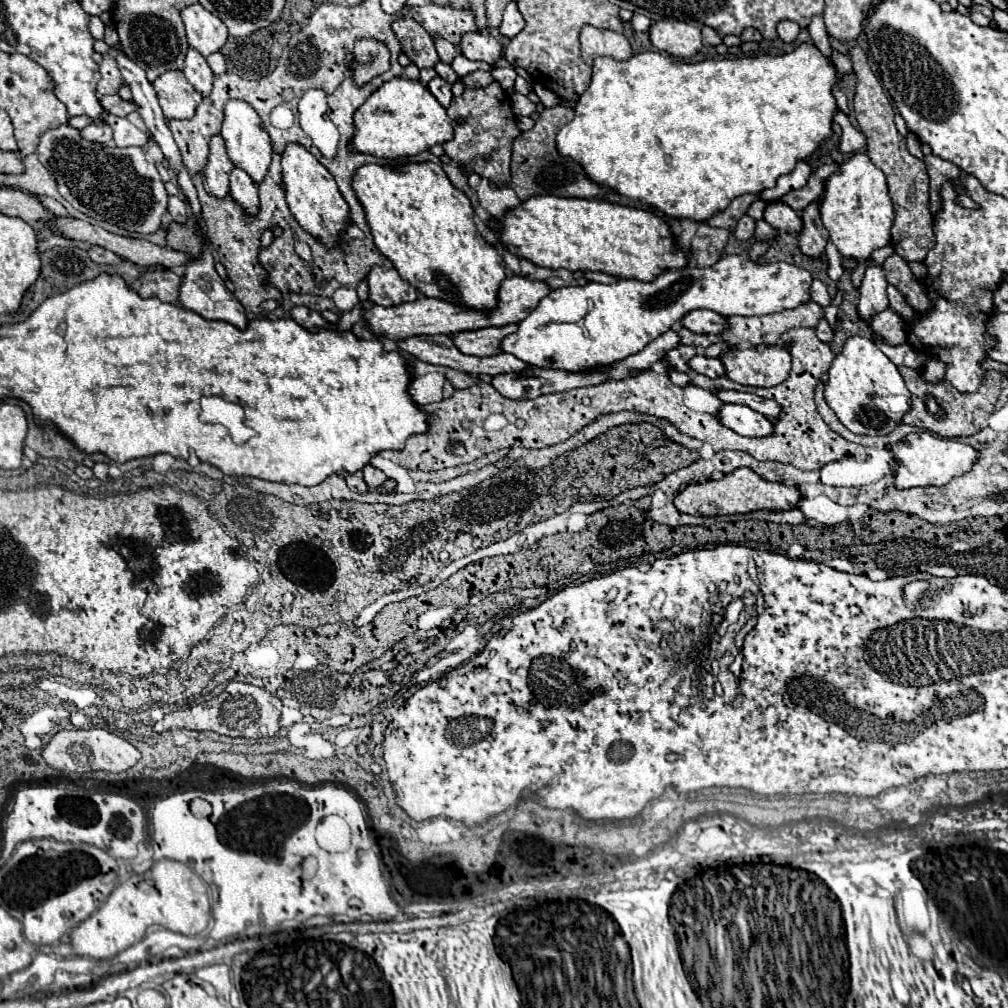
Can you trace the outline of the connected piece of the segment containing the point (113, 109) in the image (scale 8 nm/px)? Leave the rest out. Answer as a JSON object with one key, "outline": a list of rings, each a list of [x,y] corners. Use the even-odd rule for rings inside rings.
{"outline":[[[103,96],[99,102],[101,102],[103,110],[109,112],[109,114],[113,114],[113,116],[127,116],[129,112],[137,110],[133,102],[125,102],[119,96]]]}

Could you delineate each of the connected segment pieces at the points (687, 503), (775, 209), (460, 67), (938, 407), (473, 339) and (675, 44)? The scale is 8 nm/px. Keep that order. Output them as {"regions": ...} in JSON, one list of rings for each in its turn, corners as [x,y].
{"regions":[[[[737,468],[725,474],[721,480],[707,480],[703,484],[685,486],[673,500],[675,508],[683,514],[693,516],[725,516],[725,514],[747,514],[753,510],[791,510],[801,500],[795,486],[779,482],[767,482],[759,478],[751,468]]],[[[771,202],[767,206],[765,222],[769,222],[775,230],[789,232],[789,234],[799,234],[801,228],[803,228],[803,222],[797,216],[797,212],[783,202]]],[[[457,54],[457,58],[453,60],[451,68],[453,68],[459,76],[467,76],[467,74],[473,72],[473,70],[493,70],[493,64],[487,64],[487,62],[471,62],[471,60],[463,58],[461,54]]],[[[901,366],[899,368],[907,390],[911,392],[911,410],[903,416],[903,424],[911,424],[917,428],[925,428],[937,436],[943,438],[961,438],[961,436],[973,436],[979,430],[983,430],[987,426],[987,418],[995,408],[997,396],[1001,392],[1001,382],[1005,380],[1005,376],[1001,372],[989,370],[983,376],[981,388],[973,394],[961,394],[957,392],[949,382],[941,382],[941,384],[929,384],[921,380],[921,372],[911,370]]],[[[507,324],[501,328],[487,326],[479,330],[465,330],[453,336],[453,344],[459,348],[459,352],[469,356],[493,356],[493,354],[501,354],[499,350],[501,340],[513,334],[515,330],[517,330],[517,324]]],[[[666,18],[653,24],[649,36],[655,48],[677,58],[691,58],[702,47],[699,28],[687,21],[674,18]]]]}

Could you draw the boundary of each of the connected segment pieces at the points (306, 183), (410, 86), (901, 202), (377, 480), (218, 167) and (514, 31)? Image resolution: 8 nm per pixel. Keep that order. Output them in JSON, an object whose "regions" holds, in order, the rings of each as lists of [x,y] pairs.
{"regions":[[[[289,144],[285,148],[281,156],[281,166],[283,166],[285,196],[293,218],[307,234],[319,240],[319,244],[327,248],[337,248],[341,242],[341,234],[351,224],[351,216],[349,216],[349,204],[341,196],[331,172],[327,172],[327,168],[299,144]]],[[[403,76],[383,82],[381,88],[367,98],[367,102],[355,110],[353,126],[355,134],[347,148],[351,148],[351,152],[371,154],[375,158],[415,156],[435,144],[445,144],[453,138],[451,120],[445,108],[421,82],[413,82]]],[[[857,46],[851,50],[851,60],[857,74],[857,90],[855,90],[855,118],[859,124],[859,130],[867,138],[867,156],[871,162],[885,174],[889,196],[895,208],[895,220],[891,228],[891,246],[895,252],[909,260],[909,262],[923,262],[927,252],[935,244],[935,236],[931,230],[931,210],[929,210],[929,176],[925,162],[911,156],[905,138],[897,132],[893,124],[893,104],[883,90],[877,76],[871,72],[865,52]]],[[[365,466],[365,468],[363,468],[363,480],[367,482],[367,486],[377,488],[377,486],[381,486],[381,484],[387,480],[387,476],[385,476],[381,470],[373,468],[373,466]]],[[[213,136],[209,146],[211,154],[203,172],[203,186],[207,194],[215,198],[225,198],[229,194],[229,174],[233,170],[233,162],[227,156],[221,136]]],[[[509,2],[505,8],[505,14],[503,14],[503,22],[499,26],[499,32],[507,38],[515,38],[521,30],[523,30],[521,28],[521,14],[517,10],[517,4]]]]}

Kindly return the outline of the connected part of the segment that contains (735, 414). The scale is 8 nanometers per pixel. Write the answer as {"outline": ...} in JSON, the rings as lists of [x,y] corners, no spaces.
{"outline":[[[723,404],[719,412],[719,420],[723,426],[731,428],[741,436],[761,438],[773,432],[773,422],[769,418],[741,404]]]}

